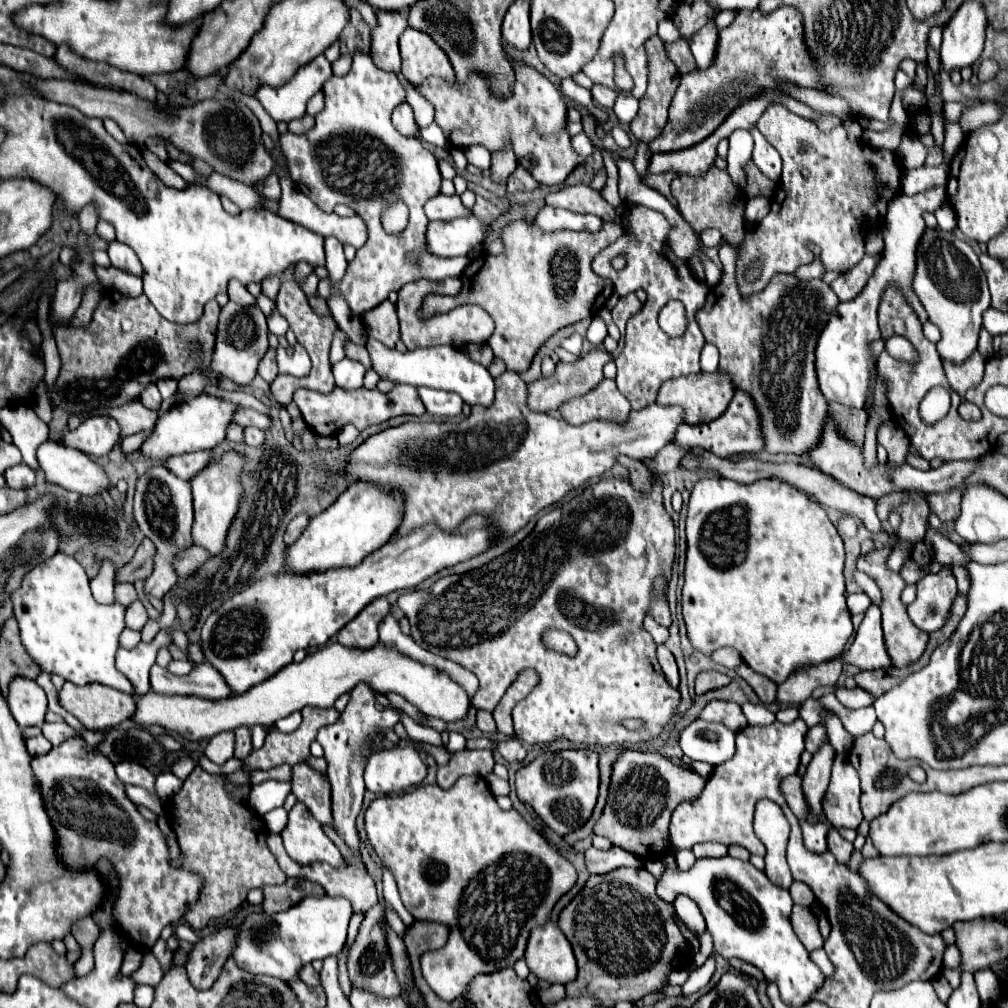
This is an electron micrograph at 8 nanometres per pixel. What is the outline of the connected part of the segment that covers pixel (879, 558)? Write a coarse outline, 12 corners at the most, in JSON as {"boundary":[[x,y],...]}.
{"boundary":[[891,547],[858,558],[882,592],[882,628],[892,666],[916,662],[928,634],[912,624],[886,568]]}

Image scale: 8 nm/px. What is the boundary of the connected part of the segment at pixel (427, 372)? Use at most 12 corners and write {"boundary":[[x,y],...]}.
{"boundary":[[368,338],[384,380],[456,392],[470,406],[494,402],[482,364],[448,346],[402,354]]}

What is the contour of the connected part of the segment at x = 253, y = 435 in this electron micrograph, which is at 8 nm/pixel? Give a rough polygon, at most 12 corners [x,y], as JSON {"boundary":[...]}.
{"boundary":[[246,428],[246,444],[264,444],[264,432],[260,428]]}

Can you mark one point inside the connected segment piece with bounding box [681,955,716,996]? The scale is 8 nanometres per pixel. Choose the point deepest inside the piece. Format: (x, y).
(700, 977)

